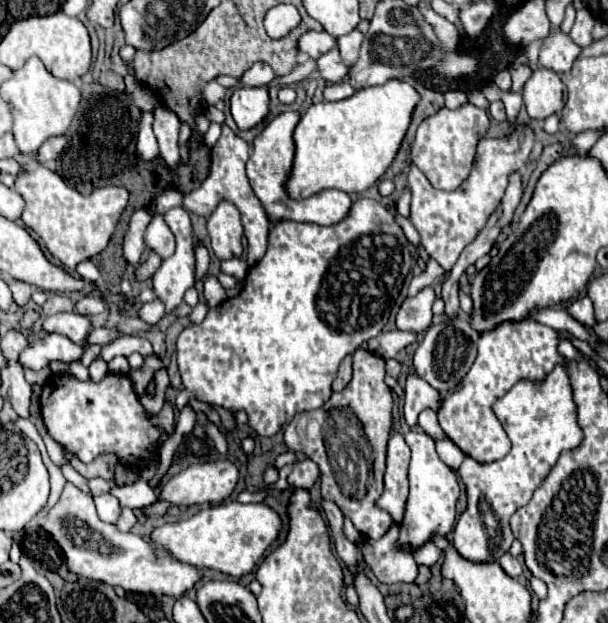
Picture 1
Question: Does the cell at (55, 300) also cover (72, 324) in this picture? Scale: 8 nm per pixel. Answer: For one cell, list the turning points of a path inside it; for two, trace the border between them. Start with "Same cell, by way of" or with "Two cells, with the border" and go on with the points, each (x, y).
Two cells, with the border (45, 316), (55, 316), (57, 315), (57, 313), (74, 312)

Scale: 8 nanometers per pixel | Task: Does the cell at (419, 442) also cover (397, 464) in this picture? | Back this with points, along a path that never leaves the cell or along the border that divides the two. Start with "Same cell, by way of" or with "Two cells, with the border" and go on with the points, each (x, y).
Two cells, with the border (400, 524), (405, 516), (410, 489), (408, 482), (410, 449), (404, 436)

